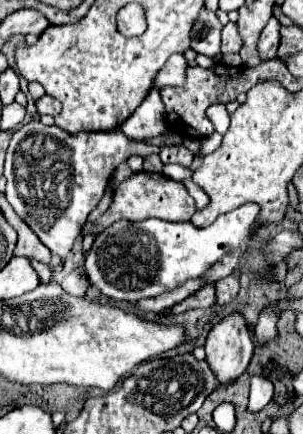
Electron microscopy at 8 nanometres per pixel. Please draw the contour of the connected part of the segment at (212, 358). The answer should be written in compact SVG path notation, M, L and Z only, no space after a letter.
M230 313L210 329L206 339L206 359L220 383L232 383L238 379L246 371L252 353L254 343L242 313Z

